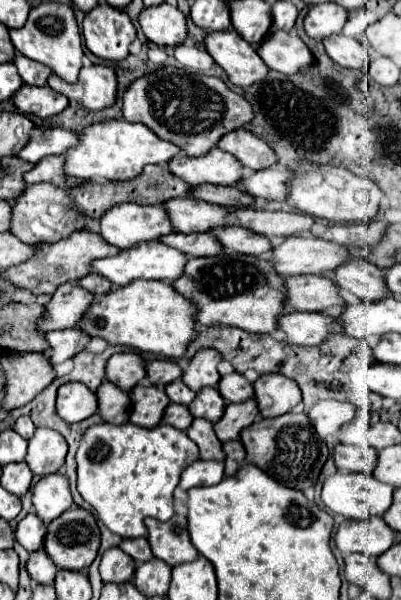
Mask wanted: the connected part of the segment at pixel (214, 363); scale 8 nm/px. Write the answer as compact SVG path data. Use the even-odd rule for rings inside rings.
M202 349L194 355L190 361L188 371L184 371L182 381L192 391L202 391L202 387L216 387L220 381L218 363L222 361L222 355L216 349Z

